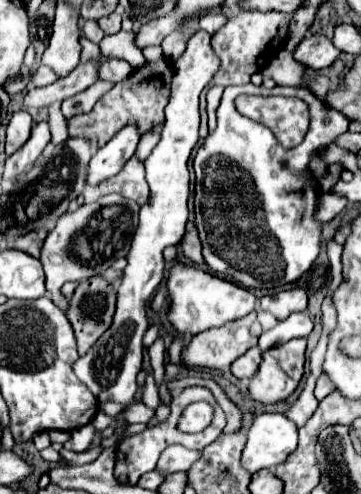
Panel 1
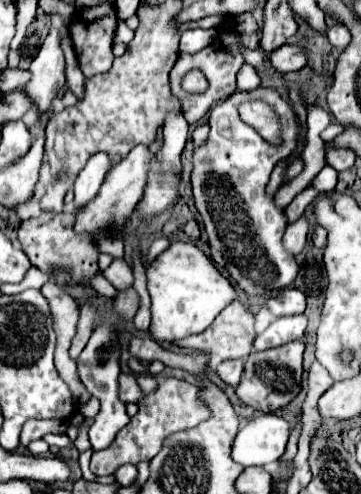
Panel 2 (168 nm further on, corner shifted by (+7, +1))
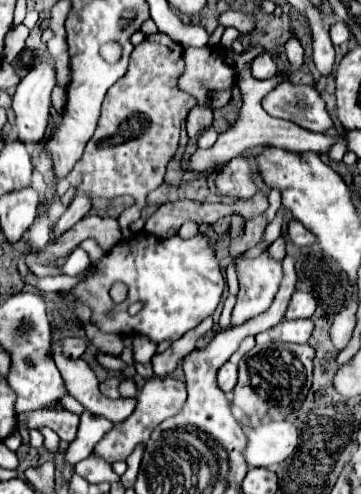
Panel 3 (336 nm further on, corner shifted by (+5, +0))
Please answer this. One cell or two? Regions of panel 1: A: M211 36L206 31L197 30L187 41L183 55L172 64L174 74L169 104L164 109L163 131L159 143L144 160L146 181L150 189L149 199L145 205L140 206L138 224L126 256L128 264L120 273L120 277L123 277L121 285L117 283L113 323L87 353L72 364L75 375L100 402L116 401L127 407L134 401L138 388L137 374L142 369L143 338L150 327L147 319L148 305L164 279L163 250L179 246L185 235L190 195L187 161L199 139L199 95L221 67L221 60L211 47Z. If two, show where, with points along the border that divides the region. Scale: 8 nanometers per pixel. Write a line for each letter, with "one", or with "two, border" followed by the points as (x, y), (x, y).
A: one

